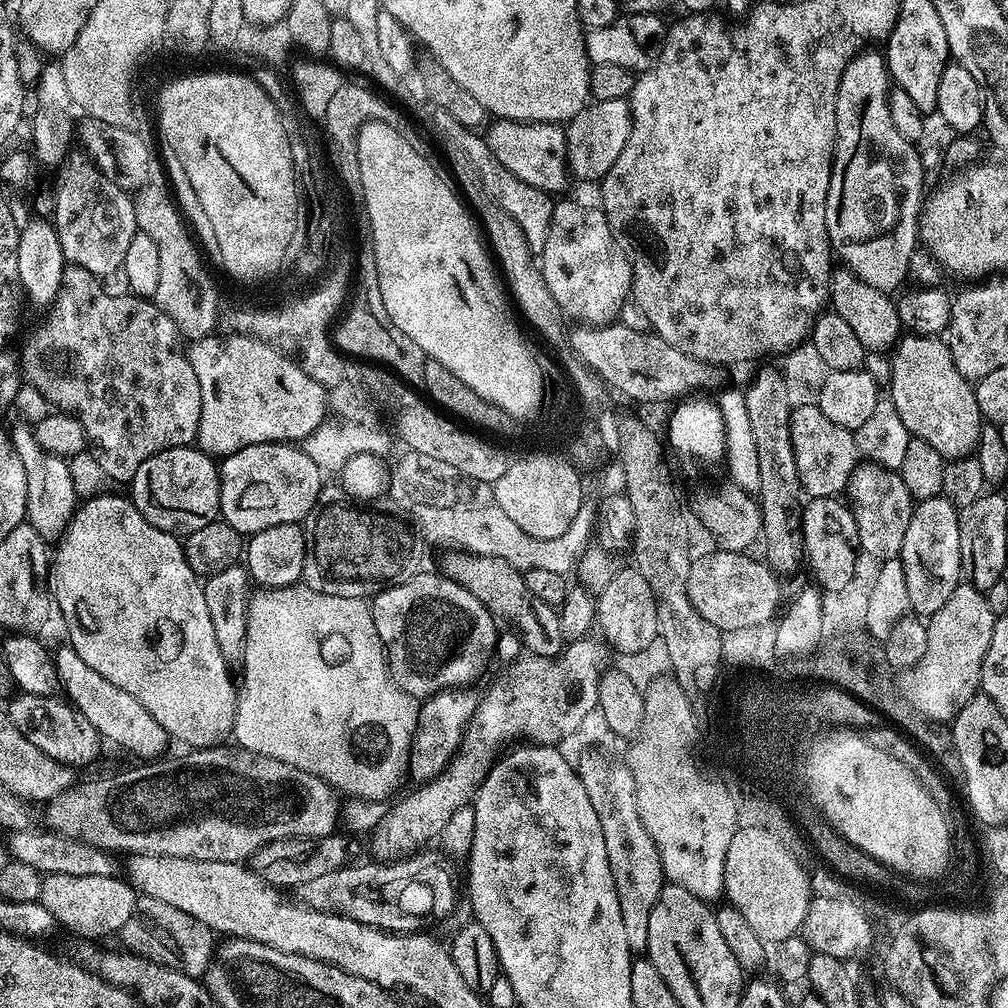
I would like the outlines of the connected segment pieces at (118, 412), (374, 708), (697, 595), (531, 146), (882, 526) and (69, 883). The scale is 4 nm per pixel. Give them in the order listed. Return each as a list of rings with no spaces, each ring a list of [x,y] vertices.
[[[99,279],[94,281],[90,292],[80,292],[80,328],[84,328],[84,332],[88,332],[88,336],[84,336],[84,340],[80,340],[80,364],[72,364],[72,368],[68,368],[68,372],[56,372],[56,376],[50,377],[52,384],[41,383],[39,387],[53,409],[71,414],[76,417],[78,422],[82,422],[82,430],[88,439],[91,454],[98,462],[98,466],[102,466],[105,477],[109,481],[124,480],[124,482],[128,482],[138,470],[138,466],[142,466],[142,462],[146,462],[146,458],[167,448],[188,446],[195,441],[196,430],[200,425],[200,415],[202,414],[202,390],[198,382],[198,374],[194,374],[194,366],[190,366],[187,355],[180,353],[179,356],[178,353],[172,352],[163,330],[160,329],[169,327],[168,317],[161,313],[151,299],[131,294],[123,295],[111,296]]]
[[[276,586],[268,591],[272,592],[260,592],[257,596],[255,593],[248,602],[248,633],[246,634],[246,650],[242,665],[242,670],[245,670],[244,688],[242,684],[242,691],[236,702],[235,743],[246,751],[269,755],[279,762],[297,767],[300,772],[316,776],[319,780],[325,780],[332,785],[333,789],[339,790],[341,793],[343,793],[342,791],[349,792],[347,794],[349,797],[387,801],[391,797],[391,792],[409,775],[409,757],[413,755],[413,741],[421,705],[418,703],[417,697],[411,696],[394,682],[388,669],[384,643],[380,641],[380,635],[374,624],[369,601],[367,599],[342,598],[334,594],[322,594],[307,586]]]
[[[713,551],[709,556],[697,555],[689,566],[688,580],[692,589],[687,593],[694,610],[708,620],[719,618],[724,611],[728,611],[719,621],[720,630],[735,628],[753,620],[760,621],[761,616],[768,616],[773,601],[772,583],[778,578],[767,563],[759,559],[751,560],[752,556],[748,554]]]
[[[496,118],[487,125],[488,149],[494,154],[496,163],[511,176],[522,182],[530,182],[538,190],[557,194],[567,186],[565,129],[559,123],[547,120],[505,120]]]
[[[871,462],[858,467],[853,467],[847,477],[846,500],[856,519],[859,547],[870,553],[876,562],[899,557],[914,507],[910,490],[906,490],[906,482],[902,482],[899,471]]]
[[[50,872],[41,879],[39,902],[53,915],[57,925],[65,924],[74,935],[88,942],[96,942],[99,936],[117,933],[135,911],[138,893],[127,879],[119,875],[99,876]]]

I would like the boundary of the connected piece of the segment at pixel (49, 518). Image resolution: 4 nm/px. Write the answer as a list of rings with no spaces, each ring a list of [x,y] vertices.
[[[16,422],[16,425],[10,428],[10,439],[14,450],[22,458],[22,470],[26,470],[27,523],[32,524],[45,542],[59,541],[78,507],[74,478],[70,478],[68,460],[42,450],[36,441],[35,431],[23,422]]]

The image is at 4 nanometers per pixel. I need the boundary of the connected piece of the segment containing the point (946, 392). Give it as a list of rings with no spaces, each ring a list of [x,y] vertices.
[[[905,335],[903,339],[897,343],[894,351],[890,356],[892,362],[892,387],[890,389],[890,399],[892,404],[897,408],[898,417],[902,418],[905,423],[906,430],[911,433],[915,439],[922,442],[930,442],[930,446],[934,446],[934,450],[938,450],[938,454],[944,456],[945,461],[960,460],[963,456],[973,455],[977,451],[977,444],[980,438],[980,430],[982,427],[982,417],[978,410],[978,402],[976,401],[975,387],[962,374],[958,374],[958,366],[954,366],[954,358],[950,358],[950,350],[947,343],[943,339],[934,336],[913,336]]]

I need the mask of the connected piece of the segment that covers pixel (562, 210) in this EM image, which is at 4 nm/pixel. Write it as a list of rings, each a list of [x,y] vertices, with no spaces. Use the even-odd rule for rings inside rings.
[[[564,200],[553,207],[550,234],[542,253],[542,271],[560,311],[584,326],[613,323],[632,295],[630,262],[622,254],[622,246],[618,246],[610,222],[599,206],[591,208],[576,200]]]

